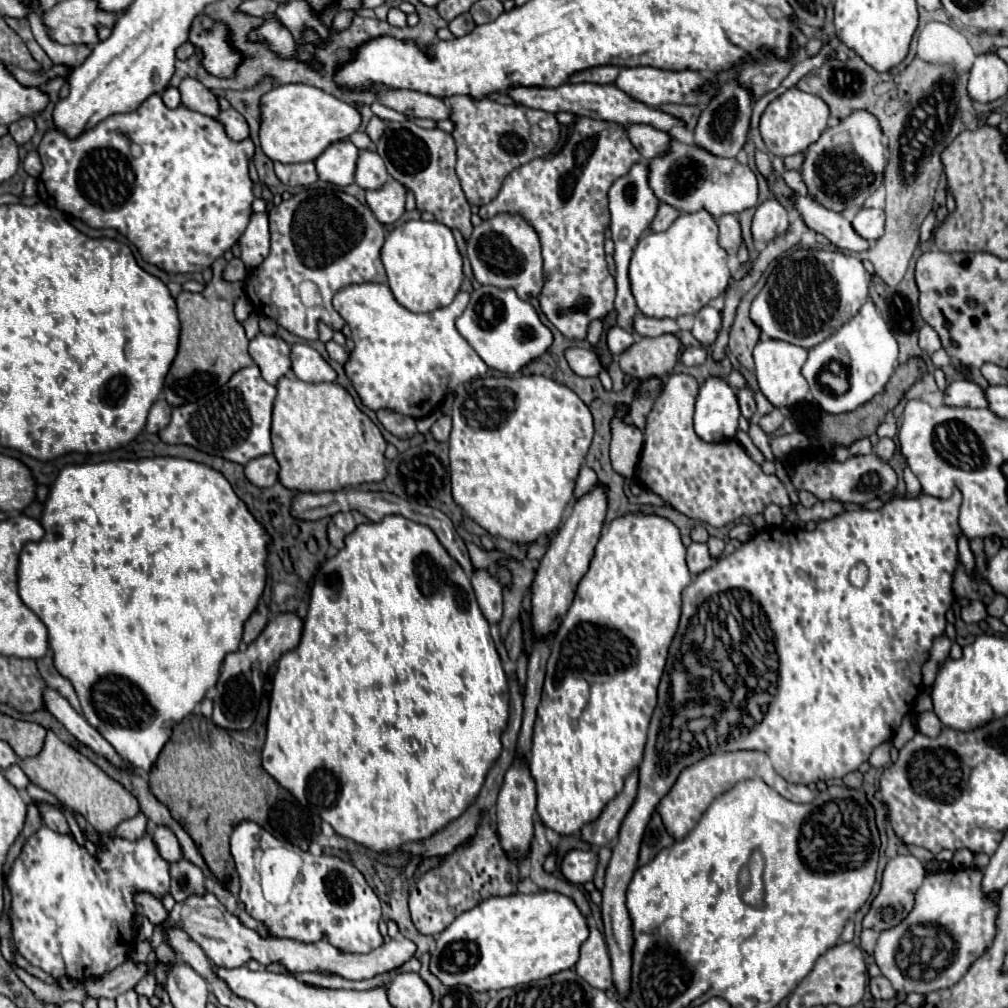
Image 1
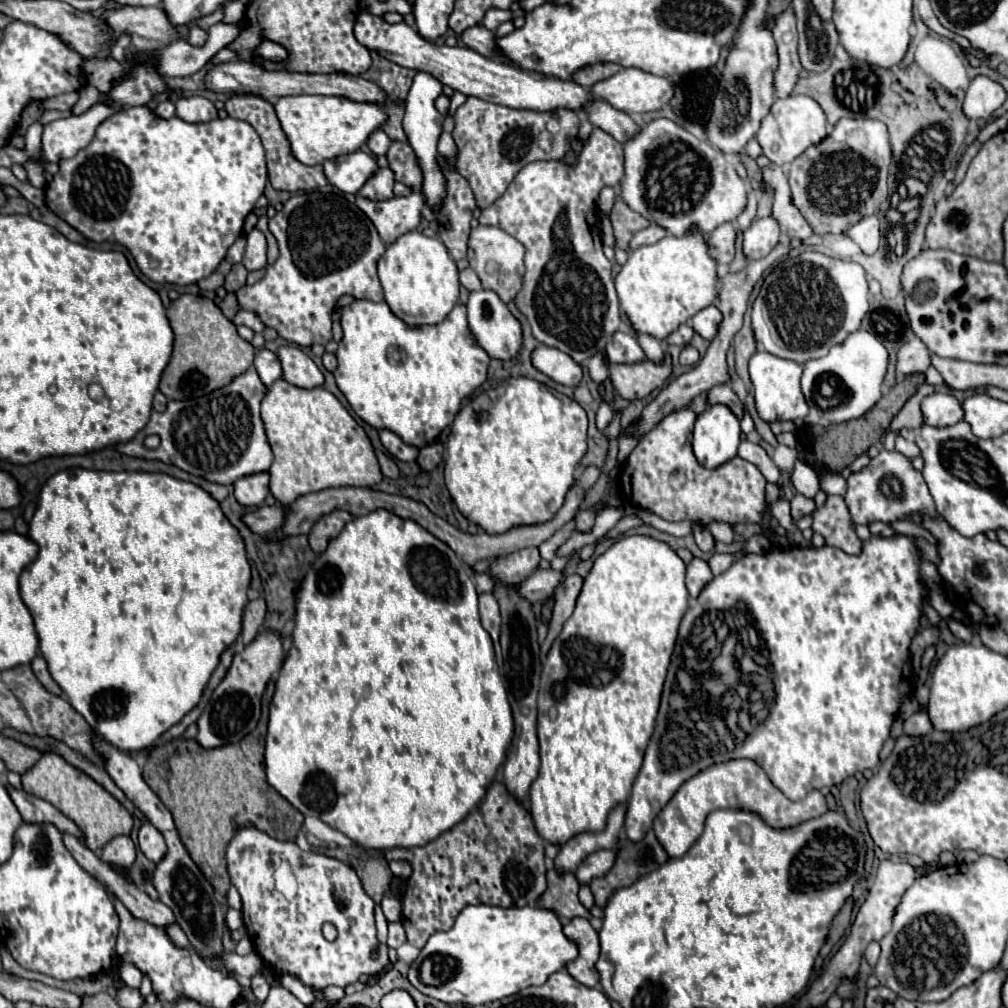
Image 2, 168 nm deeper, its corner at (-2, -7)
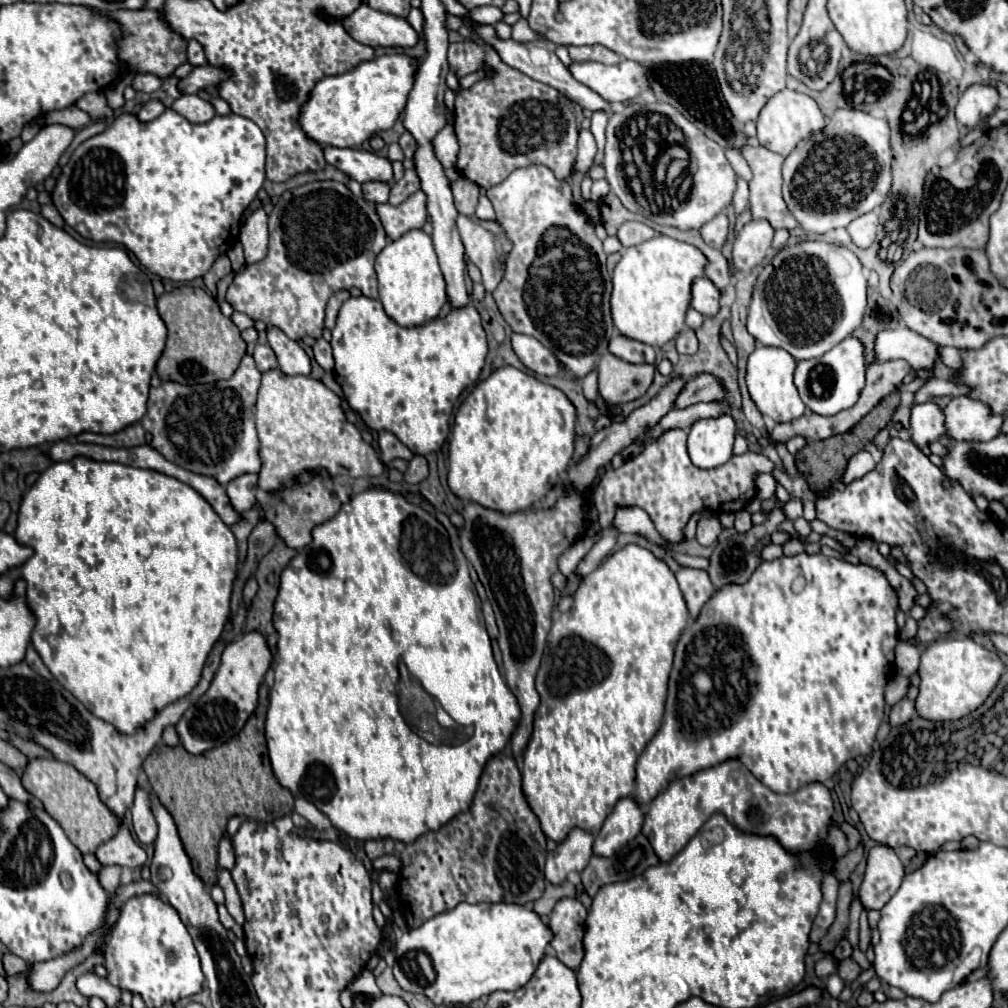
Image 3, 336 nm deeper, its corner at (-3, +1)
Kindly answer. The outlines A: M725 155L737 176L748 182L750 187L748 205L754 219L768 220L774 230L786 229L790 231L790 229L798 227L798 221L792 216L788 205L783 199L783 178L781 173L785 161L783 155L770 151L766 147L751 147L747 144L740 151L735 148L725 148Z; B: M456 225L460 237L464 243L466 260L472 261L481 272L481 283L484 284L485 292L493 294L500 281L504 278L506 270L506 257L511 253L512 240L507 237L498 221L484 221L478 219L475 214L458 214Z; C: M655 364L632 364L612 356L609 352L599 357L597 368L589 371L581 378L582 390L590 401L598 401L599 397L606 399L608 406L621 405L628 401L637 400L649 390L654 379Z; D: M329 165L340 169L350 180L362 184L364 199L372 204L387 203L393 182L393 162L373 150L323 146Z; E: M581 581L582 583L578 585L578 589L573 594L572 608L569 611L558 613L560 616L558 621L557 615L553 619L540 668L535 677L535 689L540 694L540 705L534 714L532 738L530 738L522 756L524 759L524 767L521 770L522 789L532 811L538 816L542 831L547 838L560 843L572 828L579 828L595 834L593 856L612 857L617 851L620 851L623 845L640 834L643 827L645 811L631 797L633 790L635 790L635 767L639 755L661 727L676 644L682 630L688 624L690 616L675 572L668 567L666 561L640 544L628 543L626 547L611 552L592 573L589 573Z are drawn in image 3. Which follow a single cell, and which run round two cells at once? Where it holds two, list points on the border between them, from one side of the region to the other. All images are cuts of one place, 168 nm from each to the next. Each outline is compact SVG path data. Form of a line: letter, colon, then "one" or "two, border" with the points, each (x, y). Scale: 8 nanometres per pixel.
A: two, border (740, 151), (751, 170), (749, 182)
B: one
C: two, border (596, 369), (597, 383), (599, 396)
D: two, border (391, 183), (383, 180), (368, 180), (362, 184)
E: two, border (630, 796), (623, 797), (614, 806), (607, 814), (599, 831), (595, 834)

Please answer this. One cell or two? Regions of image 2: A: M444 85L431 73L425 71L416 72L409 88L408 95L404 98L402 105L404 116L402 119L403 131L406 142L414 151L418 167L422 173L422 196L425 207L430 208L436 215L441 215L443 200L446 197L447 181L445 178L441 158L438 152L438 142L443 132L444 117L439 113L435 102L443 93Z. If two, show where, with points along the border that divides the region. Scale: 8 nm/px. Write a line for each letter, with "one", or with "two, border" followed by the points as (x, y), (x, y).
A: one

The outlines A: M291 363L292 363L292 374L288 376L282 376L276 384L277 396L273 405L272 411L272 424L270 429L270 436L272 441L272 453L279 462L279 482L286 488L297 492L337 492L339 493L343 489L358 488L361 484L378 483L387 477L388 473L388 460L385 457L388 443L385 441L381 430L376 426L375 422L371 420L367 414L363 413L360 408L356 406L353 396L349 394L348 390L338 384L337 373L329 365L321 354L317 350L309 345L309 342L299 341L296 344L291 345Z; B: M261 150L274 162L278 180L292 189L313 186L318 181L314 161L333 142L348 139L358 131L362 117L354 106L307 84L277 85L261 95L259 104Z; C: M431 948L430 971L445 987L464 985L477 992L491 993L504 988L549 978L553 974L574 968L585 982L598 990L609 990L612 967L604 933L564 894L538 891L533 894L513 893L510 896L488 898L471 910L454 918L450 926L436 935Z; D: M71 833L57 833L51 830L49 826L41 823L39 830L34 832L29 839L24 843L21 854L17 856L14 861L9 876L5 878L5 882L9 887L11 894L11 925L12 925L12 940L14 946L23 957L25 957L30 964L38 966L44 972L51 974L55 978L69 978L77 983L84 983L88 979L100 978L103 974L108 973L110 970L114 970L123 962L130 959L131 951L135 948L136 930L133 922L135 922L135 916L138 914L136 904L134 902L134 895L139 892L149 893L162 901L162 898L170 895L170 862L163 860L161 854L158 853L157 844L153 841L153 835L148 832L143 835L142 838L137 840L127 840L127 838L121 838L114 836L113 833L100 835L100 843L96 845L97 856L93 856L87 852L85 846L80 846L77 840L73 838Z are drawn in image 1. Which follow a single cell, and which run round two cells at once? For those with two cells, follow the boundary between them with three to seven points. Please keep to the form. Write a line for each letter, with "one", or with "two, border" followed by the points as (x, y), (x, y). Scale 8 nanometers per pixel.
A: two, border (292, 374), (310, 382), (336, 381)
B: two, border (313, 161), (293, 162), (274, 162)
C: two, border (590, 924), (588, 936), (579, 948), (579, 957), (574, 967)
D: one

